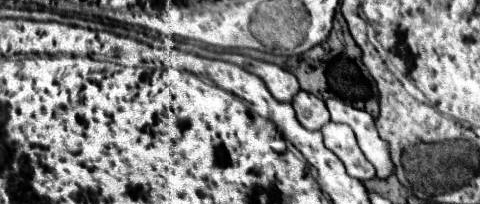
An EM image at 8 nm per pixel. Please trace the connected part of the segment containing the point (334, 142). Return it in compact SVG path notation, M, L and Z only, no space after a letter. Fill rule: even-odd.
M328 123L320 129L320 133L324 135L324 145L336 153L336 157L340 157L340 161L344 163L346 171L358 179L358 181L368 181L376 175L374 165L364 157L364 153L358 147L358 141L354 137L354 133L350 131L348 125L342 123Z

